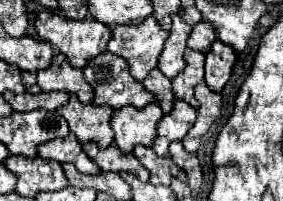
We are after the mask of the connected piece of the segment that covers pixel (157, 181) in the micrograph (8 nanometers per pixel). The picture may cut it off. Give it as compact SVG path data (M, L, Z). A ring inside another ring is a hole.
M136 145L134 155L140 159L140 163L146 165L146 169L150 171L150 183L152 185L170 185L172 177L180 179L182 183L186 181L186 173L168 157L158 157L150 147L144 145Z

